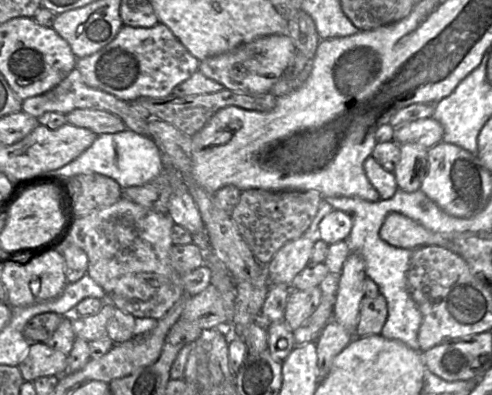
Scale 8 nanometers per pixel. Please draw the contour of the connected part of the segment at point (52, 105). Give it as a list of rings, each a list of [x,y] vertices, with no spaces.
[[[75,67],[58,85],[40,95],[26,98],[22,101],[22,110],[36,118],[46,112],[54,111],[67,115],[75,109],[104,110],[118,116],[130,129],[140,135],[149,136],[148,118],[135,115],[130,109],[130,102],[123,101],[118,97],[93,88],[85,83],[77,67]]]

